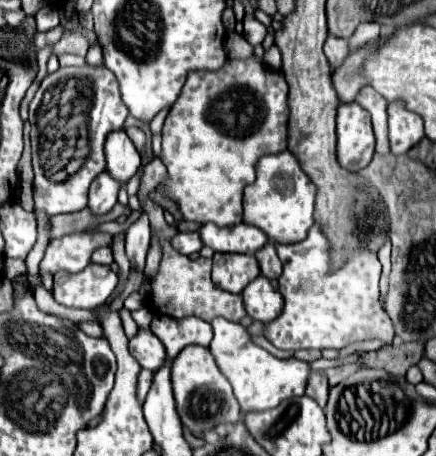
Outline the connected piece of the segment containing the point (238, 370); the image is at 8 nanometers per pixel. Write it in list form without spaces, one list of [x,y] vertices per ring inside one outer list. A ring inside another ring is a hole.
[[[213,318],[213,340],[209,344],[209,350],[221,370],[221,374],[229,380],[233,386],[235,398],[241,404],[243,412],[255,412],[255,410],[269,410],[279,406],[279,402],[291,398],[291,396],[303,396],[305,394],[305,382],[309,364],[289,358],[289,360],[279,360],[271,356],[267,350],[255,346],[247,334],[247,330],[231,320],[225,318]]]

